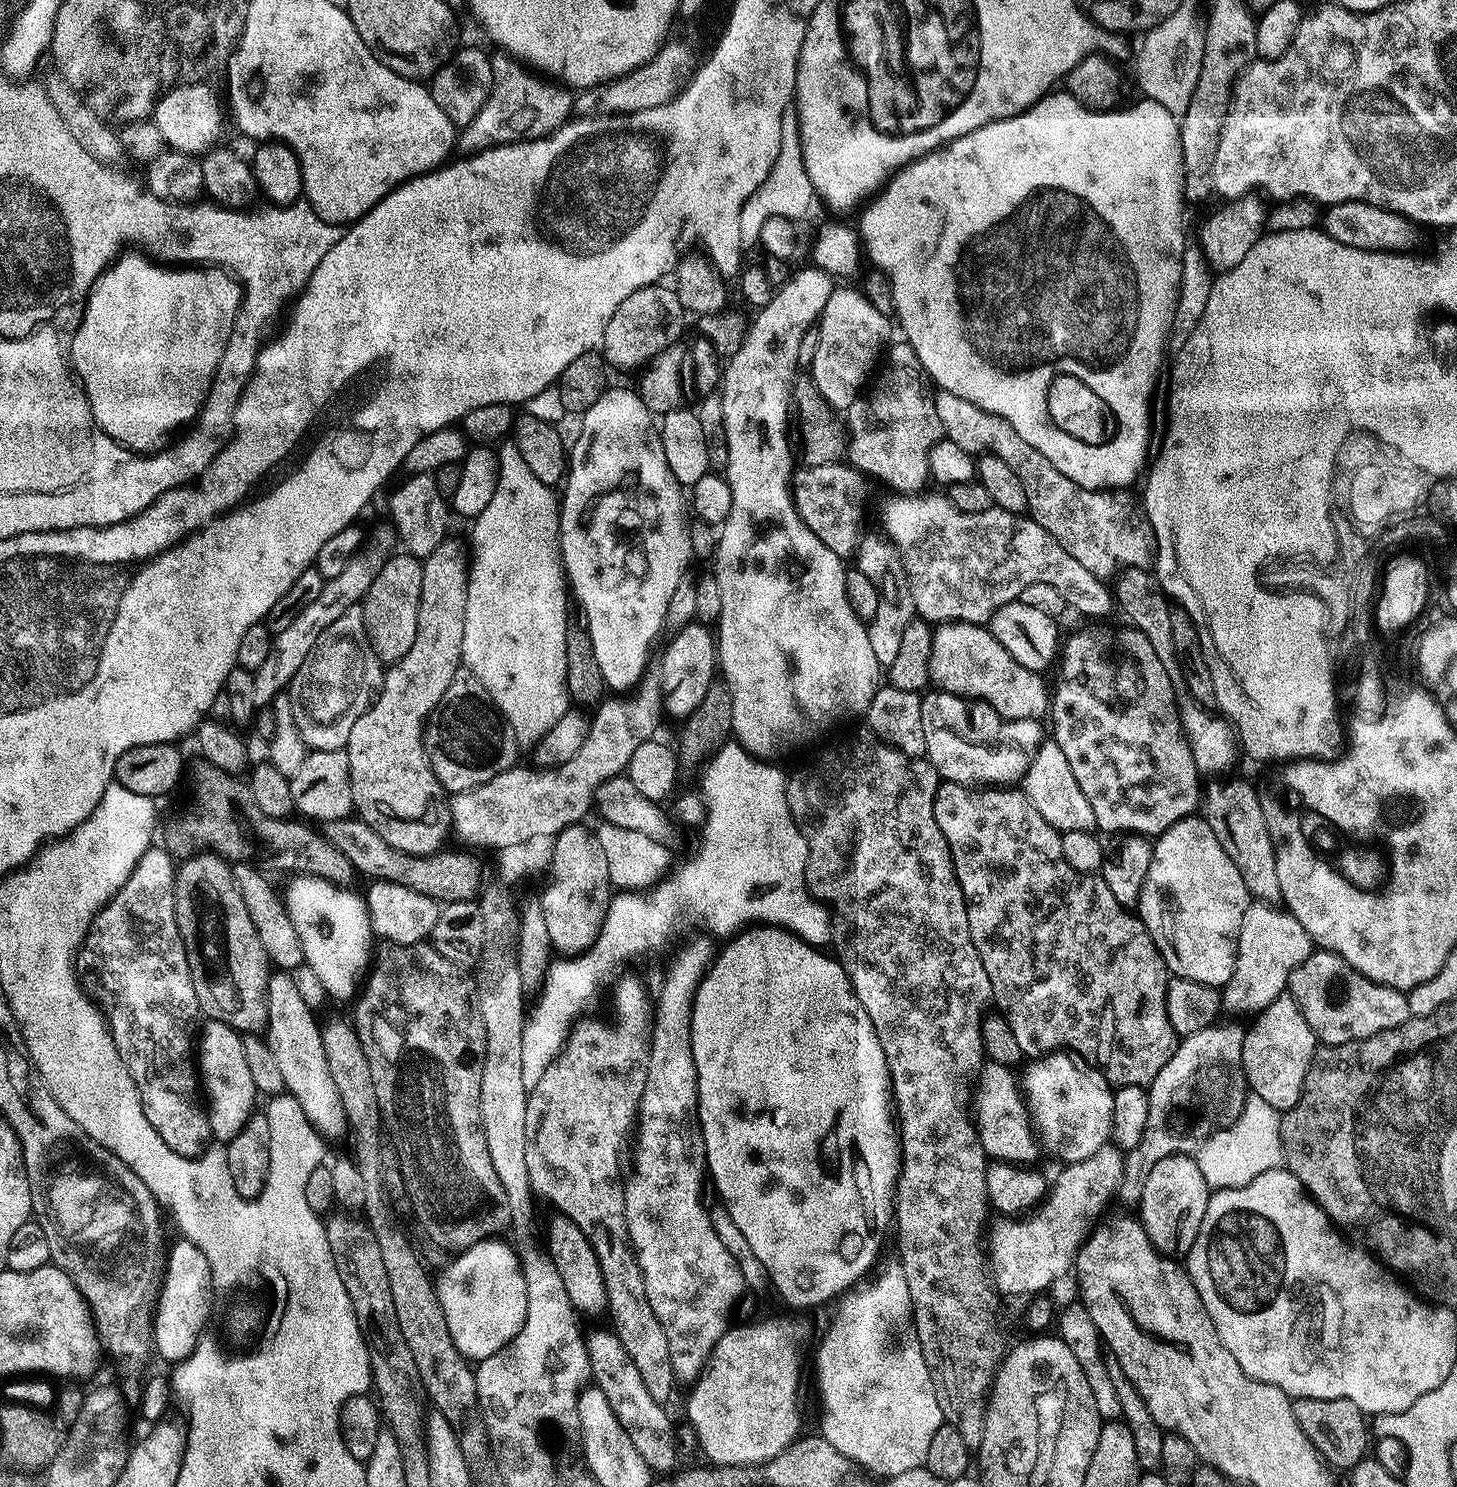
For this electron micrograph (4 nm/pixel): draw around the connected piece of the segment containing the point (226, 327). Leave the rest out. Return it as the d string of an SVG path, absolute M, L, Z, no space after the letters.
M141 253L138 254L121 255L97 280L97 284L92 290L92 303L81 319L81 324L72 342L71 361L72 369L83 385L90 402L93 423L127 450L140 455L155 455L171 443L170 438L174 432L184 424L190 423L199 411L200 413L203 411L209 394L212 370L220 358L220 352L227 346L230 338L230 322L236 312L238 290L224 278L223 269L215 266L177 268L158 263Z

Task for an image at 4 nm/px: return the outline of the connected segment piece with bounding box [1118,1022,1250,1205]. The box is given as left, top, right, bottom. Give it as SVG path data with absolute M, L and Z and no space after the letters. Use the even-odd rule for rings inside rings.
M1217 1022L1177 1043L1176 1053L1158 1070L1158 1078L1147 1089L1150 1114L1146 1114L1146 1130L1142 1130L1142 1142L1125 1155L1119 1199L1135 1205L1150 1170L1162 1158L1195 1153L1213 1132L1228 1128L1242 1114L1250 1095L1240 1064L1245 1033L1245 1025Z

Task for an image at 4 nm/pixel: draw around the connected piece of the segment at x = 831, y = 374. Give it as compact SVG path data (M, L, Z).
M837 287L826 302L818 327L820 337L810 369L810 379L815 382L818 394L822 394L829 407L833 410L847 410L861 395L860 387L867 382L868 375L869 380L873 375L872 367L875 366L893 325L889 317L880 313L865 295L860 296L856 292L847 292L846 289Z

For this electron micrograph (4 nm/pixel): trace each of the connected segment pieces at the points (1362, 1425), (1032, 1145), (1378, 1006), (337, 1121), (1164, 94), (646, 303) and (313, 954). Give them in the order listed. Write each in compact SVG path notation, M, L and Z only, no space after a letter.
M1302 1398L1292 1400L1294 1422L1302 1426L1302 1434L1306 1434L1308 1441L1316 1448L1320 1459L1329 1469L1344 1468L1351 1470L1359 1461L1365 1459L1370 1452L1370 1424L1366 1413L1354 1402L1342 1398Z
M1004 1065L993 1067L992 1078L983 1079L980 1087L982 1092L978 1098L982 1100L985 1108L978 1114L977 1132L982 1142L985 1155L989 1159L999 1163L1007 1163L1013 1166L1026 1166L1032 1163L1040 1154L1040 1146L1034 1131L1031 1111L1023 1098L1019 1083L1011 1077Z
M1313 951L1288 975L1287 991L1298 1002L1306 1022L1321 1045L1345 1044L1351 1040L1370 1038L1382 1030L1402 1026L1408 1015L1408 998L1401 989L1366 978L1354 970L1338 954Z
M276 970L268 977L268 1026L266 1043L272 1049L272 1056L282 1070L285 1089L302 1106L304 1113L314 1121L323 1133L345 1131L346 1121L339 1092L327 1065L324 1049L324 1033L316 1025L317 1013L306 1006L306 998L298 994L296 977L291 971Z
M1192 2L1178 6L1166 22L1143 33L1141 40L1144 41L1136 52L1136 84L1144 91L1143 99L1158 102L1162 110L1177 118L1186 114L1186 106L1190 106L1190 98L1194 98L1194 86L1198 86L1198 74L1202 70L1204 44L1198 39L1195 16Z
M659 283L636 290L634 294L630 294L630 298L626 298L626 302L622 302L622 306L618 306L618 310L614 310L610 322L606 322L602 355L613 369L639 369L647 365L659 352L681 339L686 311L679 301L677 289L672 286L664 287L663 283Z
M297 875L287 892L284 892L284 901L287 912L291 916L295 930L298 931L299 940L302 942L305 965L318 975L325 993L332 999L348 1000L359 991L359 984L367 975L372 962L372 940L374 933L369 922L367 901L348 890L348 888L334 885L323 877Z

